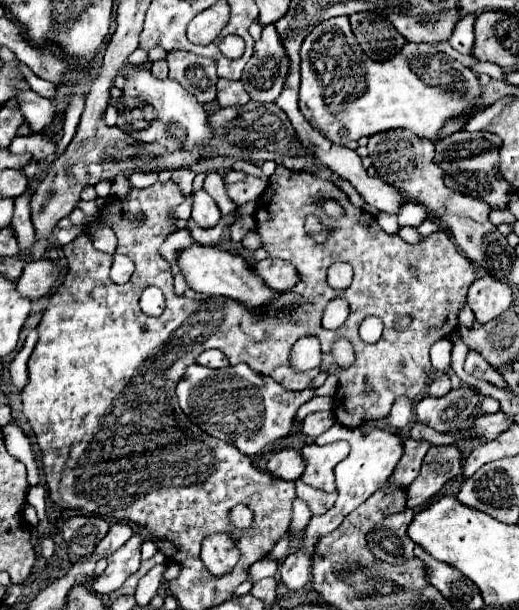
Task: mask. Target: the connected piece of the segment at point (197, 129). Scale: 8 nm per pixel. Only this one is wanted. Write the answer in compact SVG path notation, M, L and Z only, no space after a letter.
M127 66L123 76L127 82L123 96L117 102L117 110L121 110L117 126L129 136L139 142L159 142L171 152L177 148L191 148L195 144L205 146L211 140L213 130L207 124L207 110L181 84L175 84L171 78L155 78L149 66Z

